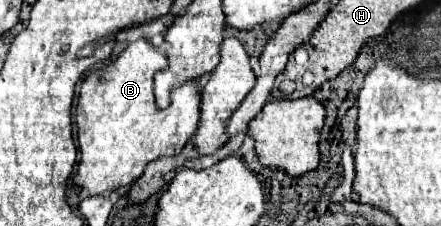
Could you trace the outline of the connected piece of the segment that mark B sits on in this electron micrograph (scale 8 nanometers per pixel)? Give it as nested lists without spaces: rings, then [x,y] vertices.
[[[142,37],[128,43],[116,61],[86,75],[76,107],[80,147],[80,165],[72,179],[76,187],[88,191],[90,195],[102,195],[116,191],[118,187],[128,187],[144,173],[150,161],[182,151],[198,129],[200,93],[196,91],[196,81],[184,83],[172,91],[170,107],[158,111],[152,77],[156,71],[166,67],[168,61],[164,53]]]

